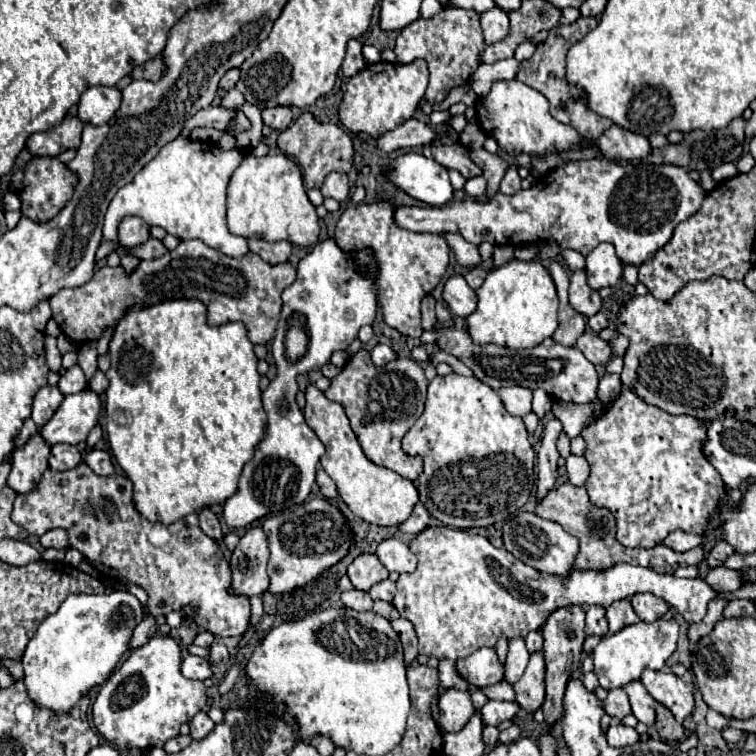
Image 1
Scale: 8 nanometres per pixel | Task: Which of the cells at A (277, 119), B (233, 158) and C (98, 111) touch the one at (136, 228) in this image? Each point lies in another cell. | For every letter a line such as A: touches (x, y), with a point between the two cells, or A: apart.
A: apart
B: touches (129, 216)
C: apart

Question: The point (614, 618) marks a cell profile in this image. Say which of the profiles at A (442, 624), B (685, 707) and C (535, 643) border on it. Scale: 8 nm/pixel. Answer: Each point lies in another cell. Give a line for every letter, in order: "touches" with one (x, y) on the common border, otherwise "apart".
A: touches (618, 600)
B: apart
C: apart

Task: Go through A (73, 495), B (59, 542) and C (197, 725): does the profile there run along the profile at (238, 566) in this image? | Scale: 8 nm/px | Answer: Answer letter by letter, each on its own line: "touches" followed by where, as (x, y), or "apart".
A: touches (230, 584)
B: apart
C: apart

